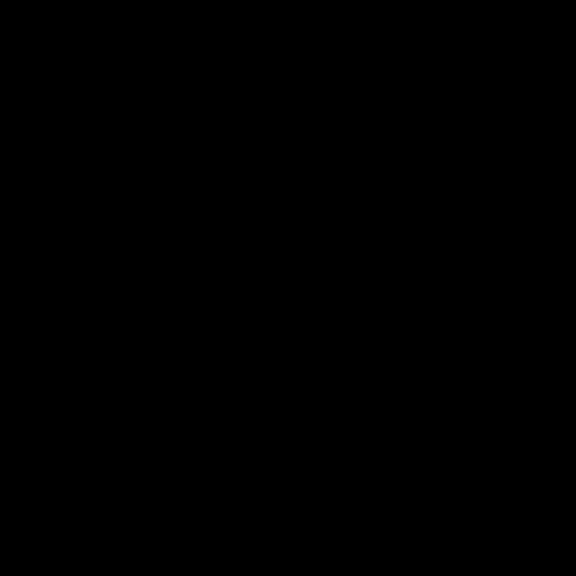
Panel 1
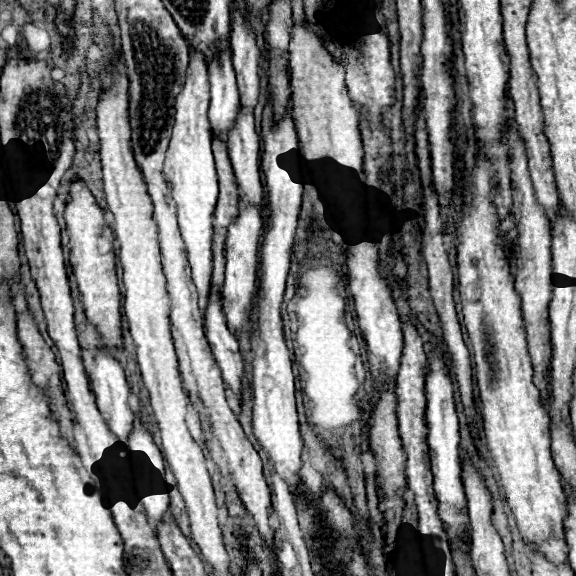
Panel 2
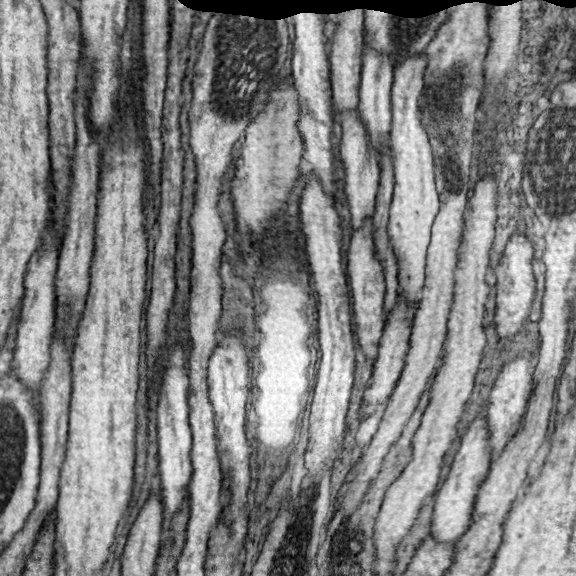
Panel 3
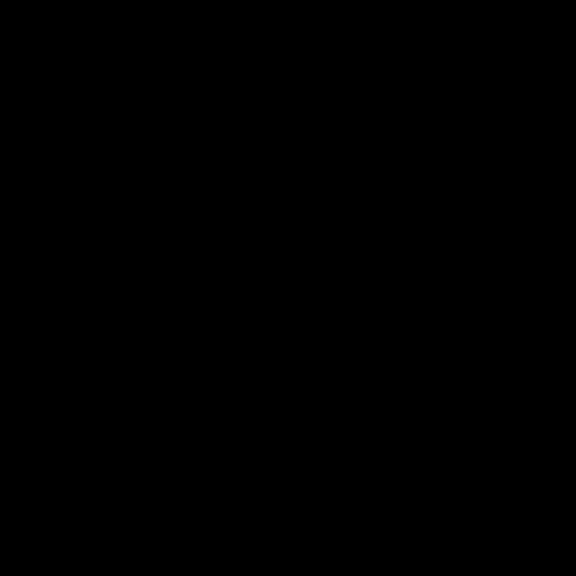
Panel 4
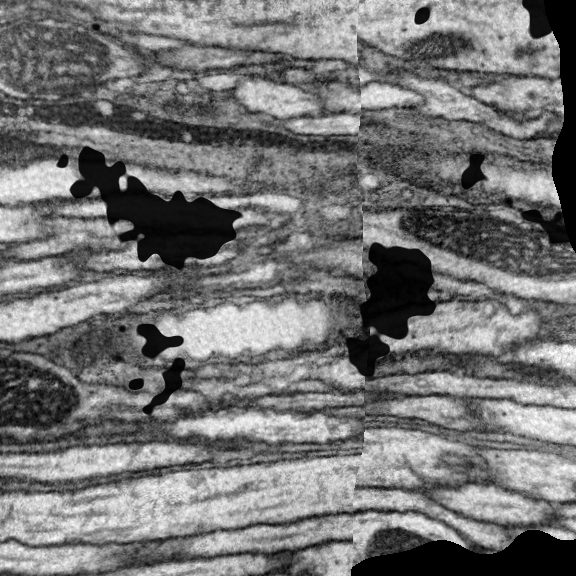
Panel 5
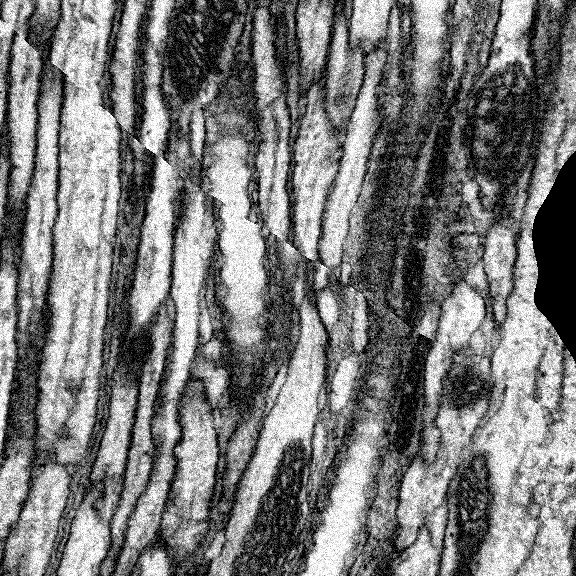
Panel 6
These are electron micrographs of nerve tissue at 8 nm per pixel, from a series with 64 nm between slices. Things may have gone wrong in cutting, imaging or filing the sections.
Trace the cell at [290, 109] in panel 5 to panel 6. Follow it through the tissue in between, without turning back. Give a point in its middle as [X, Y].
[463, 312]

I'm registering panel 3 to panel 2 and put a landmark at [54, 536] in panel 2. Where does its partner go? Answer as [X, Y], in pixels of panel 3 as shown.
[561, 570]

